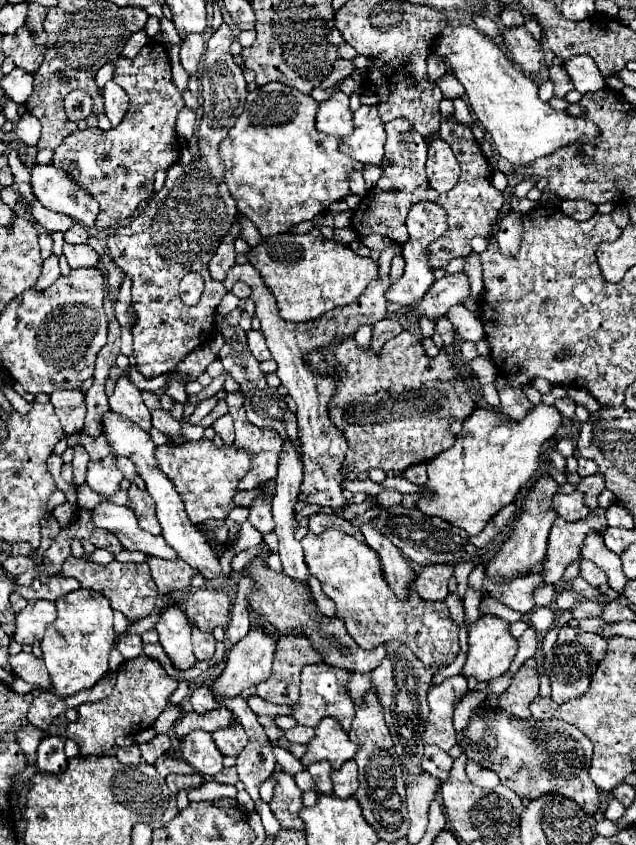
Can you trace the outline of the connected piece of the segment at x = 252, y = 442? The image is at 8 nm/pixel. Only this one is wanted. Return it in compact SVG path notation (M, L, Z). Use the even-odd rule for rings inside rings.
M242 393L226 395L228 413L234 419L236 427L236 445L248 449L252 465L248 475L238 483L238 489L254 489L258 483L276 477L276 465L280 459L282 439L270 429L260 429L246 419L244 397Z

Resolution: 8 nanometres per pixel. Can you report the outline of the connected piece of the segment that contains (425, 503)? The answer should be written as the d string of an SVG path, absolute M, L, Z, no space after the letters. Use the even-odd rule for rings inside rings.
M534 405L528 415L520 421L512 421L510 417L504 417L496 413L494 409L476 409L462 427L462 433L456 437L456 443L428 461L428 481L422 489L422 493L434 493L434 497L422 497L416 507L426 515L442 517L444 521L466 529L468 537L476 537L486 523L508 503L514 501L518 491L530 483L530 479L536 475L540 467L540 457L556 431L562 425L562 415L554 405Z

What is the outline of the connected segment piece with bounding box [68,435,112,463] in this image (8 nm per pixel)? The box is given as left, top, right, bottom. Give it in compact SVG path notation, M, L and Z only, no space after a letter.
M70 435L70 437L68 437L68 445L72 445L72 439L80 439L80 445L84 445L84 447L86 447L86 451L88 451L88 455L90 455L90 461L92 461L92 463L96 463L96 461L104 459L104 457L112 451L104 435L102 435L102 437L96 437L96 439L86 437L86 435Z

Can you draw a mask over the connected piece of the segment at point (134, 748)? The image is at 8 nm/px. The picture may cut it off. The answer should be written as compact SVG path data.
M130 745L130 747L118 747L116 757L118 757L122 763L140 763L140 761L142 761L138 745Z

